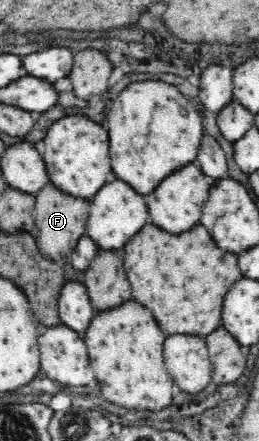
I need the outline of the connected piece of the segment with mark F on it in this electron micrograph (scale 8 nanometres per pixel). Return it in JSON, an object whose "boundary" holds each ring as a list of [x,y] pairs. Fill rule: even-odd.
{"boundary":[[[45,184],[42,192],[34,195],[34,234],[41,255],[59,263],[70,261],[70,252],[86,232],[90,203],[87,199],[74,200],[74,196],[66,196],[66,192],[56,190],[52,184]]]}

